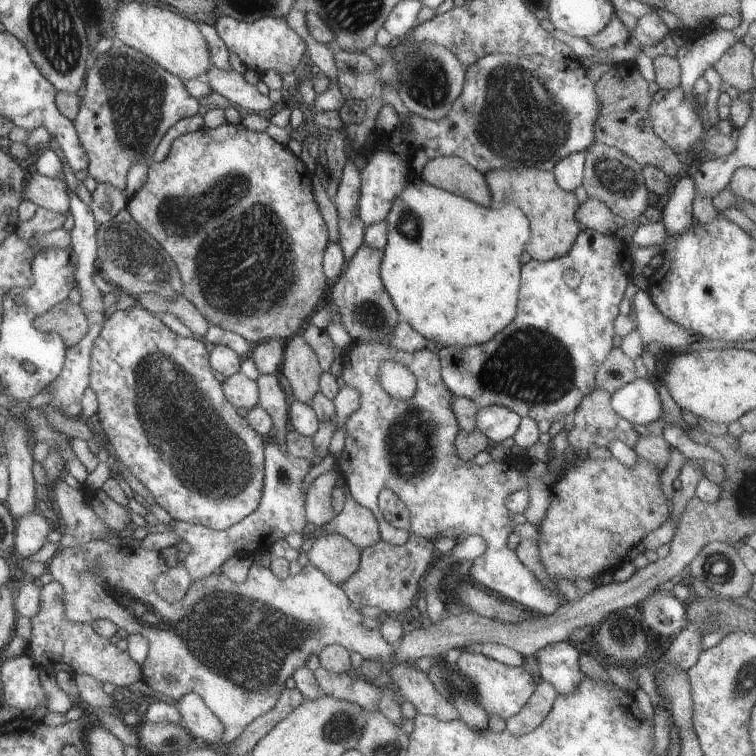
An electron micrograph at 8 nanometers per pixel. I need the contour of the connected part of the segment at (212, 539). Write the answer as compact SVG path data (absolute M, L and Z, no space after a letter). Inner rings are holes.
M334 416L330 422L319 422L319 425L320 429L314 437L314 446L316 446L318 454L312 460L300 457L290 458L290 456L282 454L282 450L278 450L276 444L272 444L272 442L266 444L265 488L262 488L261 504L258 504L258 508L246 516L246 519L240 520L235 526L224 531L214 531L203 525L181 521L171 521L168 524L168 532L178 534L180 540L186 542L191 548L188 554L181 555L181 560L192 581L219 572L220 566L234 556L249 558L258 552L266 554L270 552L272 544L276 540L286 540L288 534L302 534L304 524L306 524L302 480L312 467L330 454L330 442L338 428L339 419Z

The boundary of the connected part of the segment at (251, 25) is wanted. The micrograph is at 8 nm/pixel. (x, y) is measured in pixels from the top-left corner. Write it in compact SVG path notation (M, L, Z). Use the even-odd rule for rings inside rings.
M215 16L214 21L220 40L226 44L230 53L236 54L242 60L247 70L254 70L261 76L270 70L274 70L280 75L298 75L296 70L306 69L306 66L302 64L306 44L288 26L286 19L268 16L255 22L243 22L230 17Z

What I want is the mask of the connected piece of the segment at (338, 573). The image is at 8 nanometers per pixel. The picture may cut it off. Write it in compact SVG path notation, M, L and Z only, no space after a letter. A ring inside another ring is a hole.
M335 534L318 536L306 556L313 566L338 585L350 580L361 563L361 550L344 536Z

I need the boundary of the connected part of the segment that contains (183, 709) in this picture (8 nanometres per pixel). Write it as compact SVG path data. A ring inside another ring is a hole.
M189 693L182 696L176 701L175 708L182 714L183 727L194 738L204 740L215 748L222 748L221 740L225 735L225 725L198 694Z

